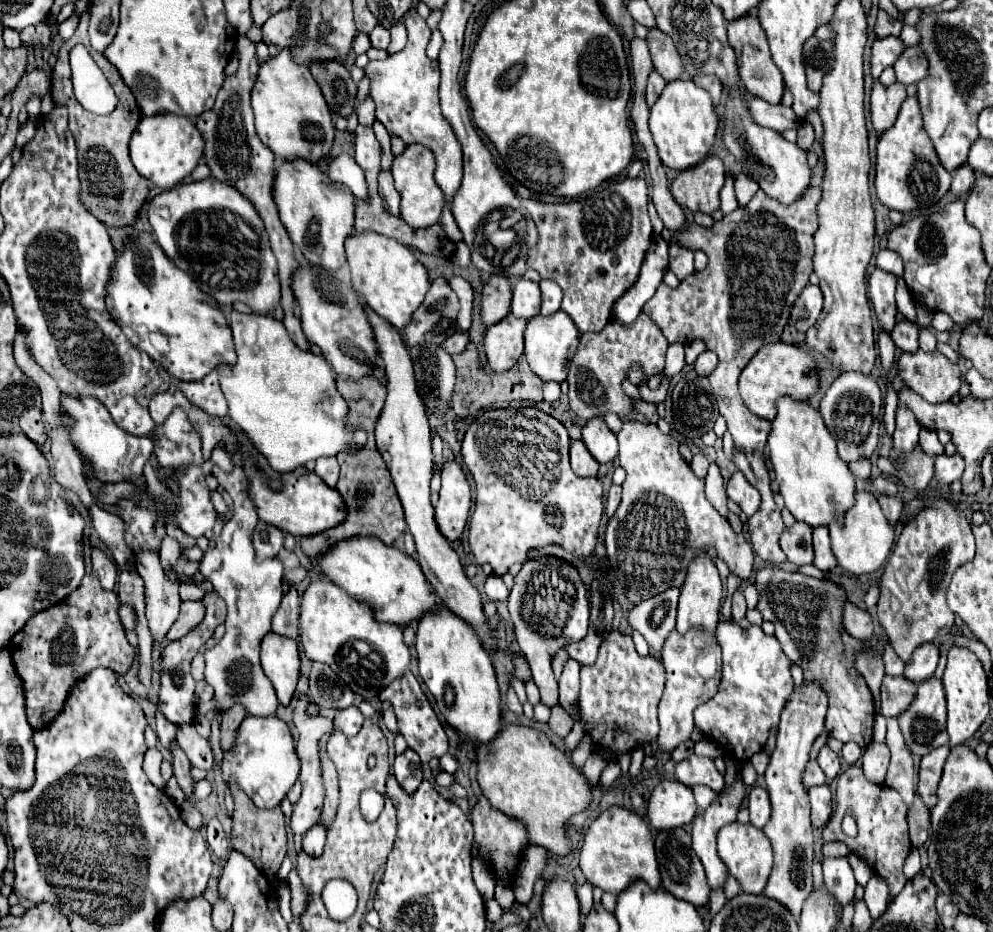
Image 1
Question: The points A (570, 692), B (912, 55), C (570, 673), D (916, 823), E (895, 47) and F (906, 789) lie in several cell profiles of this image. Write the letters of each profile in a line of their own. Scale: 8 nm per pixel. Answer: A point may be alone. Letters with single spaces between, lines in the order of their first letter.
A C
B
D
E
F

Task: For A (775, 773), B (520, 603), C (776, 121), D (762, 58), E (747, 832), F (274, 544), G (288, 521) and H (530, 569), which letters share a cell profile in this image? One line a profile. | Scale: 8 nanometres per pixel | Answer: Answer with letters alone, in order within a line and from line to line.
A
B H
C
D
E
F
G

